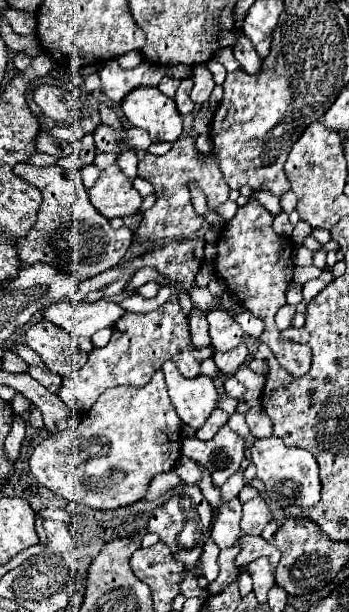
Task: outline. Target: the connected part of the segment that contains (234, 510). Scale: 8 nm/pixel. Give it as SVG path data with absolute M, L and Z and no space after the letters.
M243 467L233 473L219 489L221 489L221 503L217 507L217 515L213 519L211 539L221 547L237 545L237 539L241 535L239 529L239 515L241 515L241 503L237 499L239 491L245 487L243 481Z

